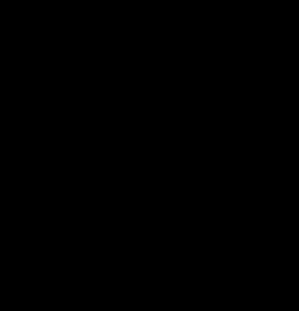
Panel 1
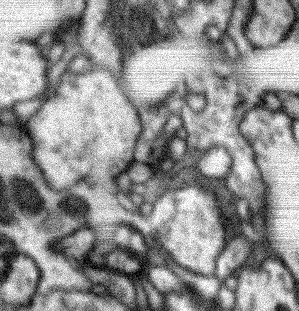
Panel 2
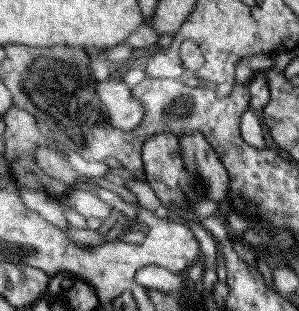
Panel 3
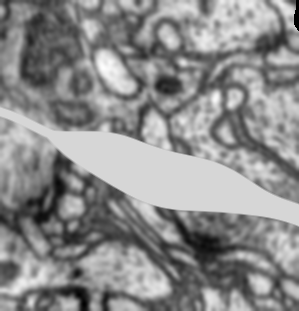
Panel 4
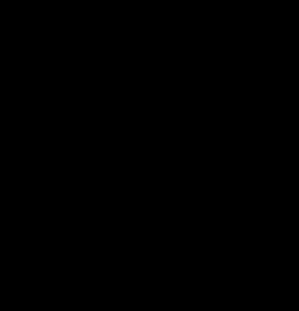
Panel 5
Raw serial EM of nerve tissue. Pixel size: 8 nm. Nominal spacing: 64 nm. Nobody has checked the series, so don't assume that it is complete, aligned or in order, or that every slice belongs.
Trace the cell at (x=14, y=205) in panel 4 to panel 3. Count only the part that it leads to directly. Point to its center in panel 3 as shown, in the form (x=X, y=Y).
(x=22, y=136)

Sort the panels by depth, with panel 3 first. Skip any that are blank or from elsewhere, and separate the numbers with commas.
3, 4, 2

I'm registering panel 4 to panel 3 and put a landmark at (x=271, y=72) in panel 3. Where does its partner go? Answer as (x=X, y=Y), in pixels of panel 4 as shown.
(x=249, y=71)

